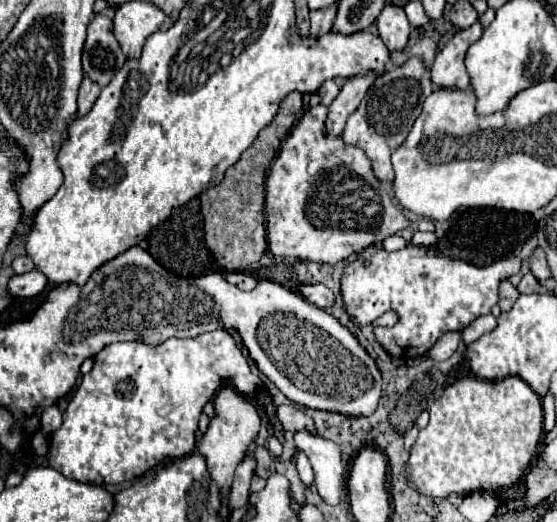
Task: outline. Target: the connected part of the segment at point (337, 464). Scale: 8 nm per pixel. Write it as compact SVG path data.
M308 432L294 434L294 440L296 448L306 452L312 464L320 498L326 504L336 506L342 494L342 474L344 474L342 448L332 440L326 440L322 436L312 436Z

